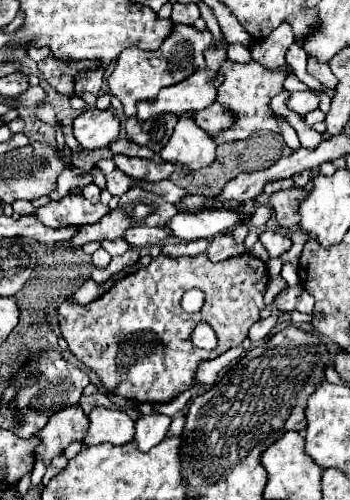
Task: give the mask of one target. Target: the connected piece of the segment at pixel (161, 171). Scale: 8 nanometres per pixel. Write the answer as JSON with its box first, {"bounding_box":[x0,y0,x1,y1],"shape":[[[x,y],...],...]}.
{"bounding_box":[114,155,174,181],"shape":[[[114,155],[114,163],[120,171],[124,171],[134,181],[164,181],[174,173],[174,163],[162,159],[138,159],[126,155]]]}

